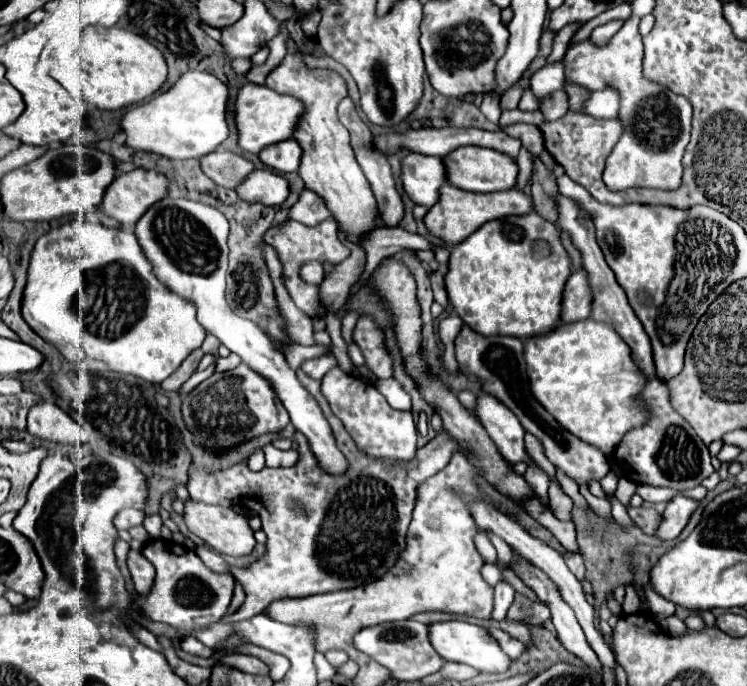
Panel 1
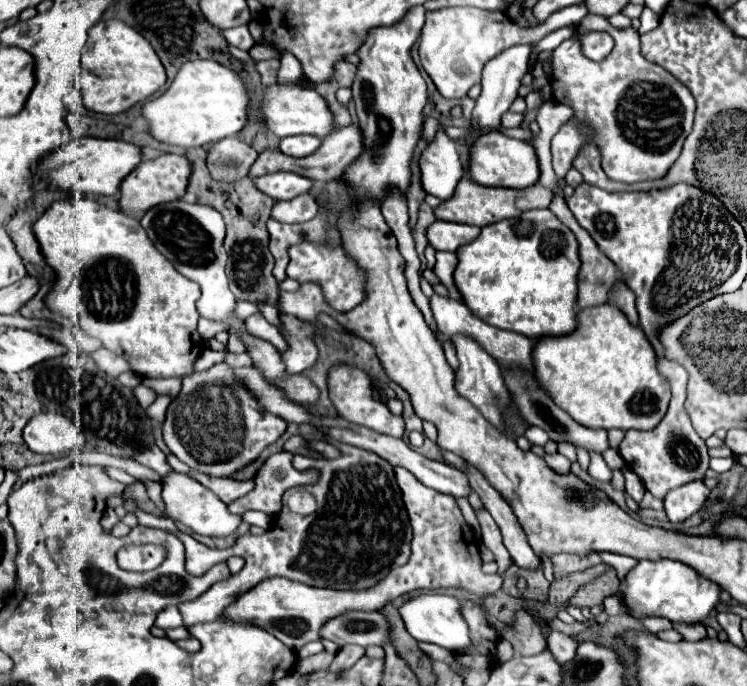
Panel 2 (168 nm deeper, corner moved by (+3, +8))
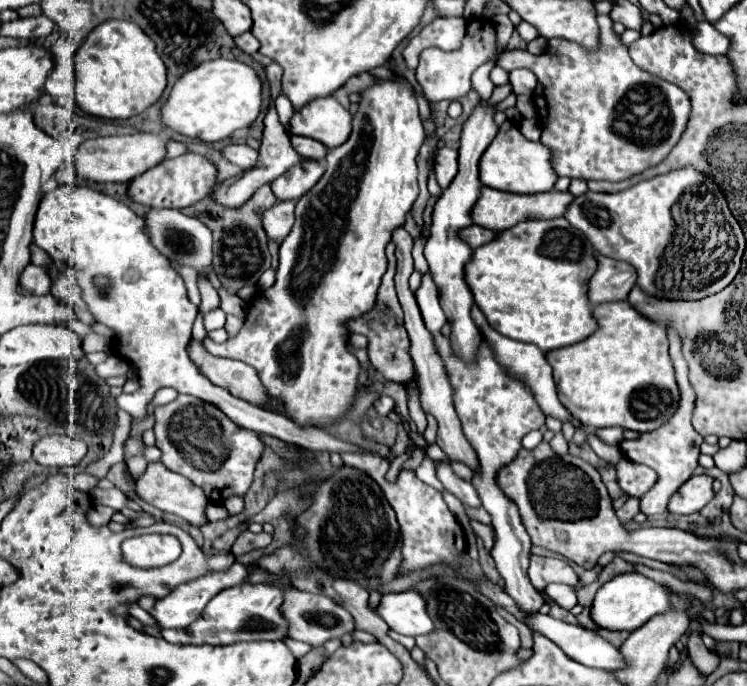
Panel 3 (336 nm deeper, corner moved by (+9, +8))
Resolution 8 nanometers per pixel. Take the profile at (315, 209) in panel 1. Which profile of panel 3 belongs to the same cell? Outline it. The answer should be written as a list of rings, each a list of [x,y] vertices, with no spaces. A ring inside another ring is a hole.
[[[285,200],[285,202],[277,202],[273,208],[269,208],[263,214],[263,228],[269,236],[269,240],[283,240],[287,236],[287,232],[293,226],[293,210],[295,210],[295,202]]]

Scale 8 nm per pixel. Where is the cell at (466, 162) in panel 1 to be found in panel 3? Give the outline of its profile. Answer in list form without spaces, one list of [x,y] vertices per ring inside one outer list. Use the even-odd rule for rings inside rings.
[[[507,120],[499,128],[495,140],[485,150],[485,156],[481,156],[481,182],[489,188],[515,194],[549,192],[557,182],[557,174],[553,168],[553,152],[541,142],[527,140],[519,132],[519,128],[511,120]]]

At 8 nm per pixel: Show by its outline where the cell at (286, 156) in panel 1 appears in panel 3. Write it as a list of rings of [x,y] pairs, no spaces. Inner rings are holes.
[[[291,136],[291,144],[305,158],[323,160],[327,156],[327,146],[323,146],[321,142],[317,142],[313,138],[307,138],[307,136]]]

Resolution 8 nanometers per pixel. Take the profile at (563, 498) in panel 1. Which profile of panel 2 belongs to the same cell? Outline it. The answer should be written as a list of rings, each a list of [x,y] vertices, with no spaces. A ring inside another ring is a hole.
[[[557,452],[557,454],[545,454],[545,462],[547,462],[547,466],[549,466],[551,470],[555,470],[557,474],[567,474],[569,468],[571,468],[571,462],[569,462],[565,456],[561,456],[559,452]]]

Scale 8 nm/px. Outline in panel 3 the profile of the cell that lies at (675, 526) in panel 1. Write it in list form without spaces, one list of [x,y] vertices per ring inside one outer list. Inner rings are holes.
[[[691,476],[681,490],[669,500],[669,512],[673,514],[693,514],[699,512],[713,498],[713,478],[711,476]]]

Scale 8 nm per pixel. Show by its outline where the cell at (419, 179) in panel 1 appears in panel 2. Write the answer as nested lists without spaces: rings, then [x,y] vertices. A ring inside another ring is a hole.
[[[439,126],[433,142],[429,142],[429,146],[423,150],[419,158],[419,170],[421,184],[427,194],[439,196],[439,200],[449,200],[453,196],[453,190],[465,172],[457,146],[445,134],[443,126]]]

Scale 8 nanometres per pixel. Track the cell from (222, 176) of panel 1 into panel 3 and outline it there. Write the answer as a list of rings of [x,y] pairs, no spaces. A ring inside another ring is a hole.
[[[229,144],[229,146],[223,148],[223,156],[229,162],[241,166],[243,170],[249,170],[257,164],[257,150],[253,150],[247,144]]]

